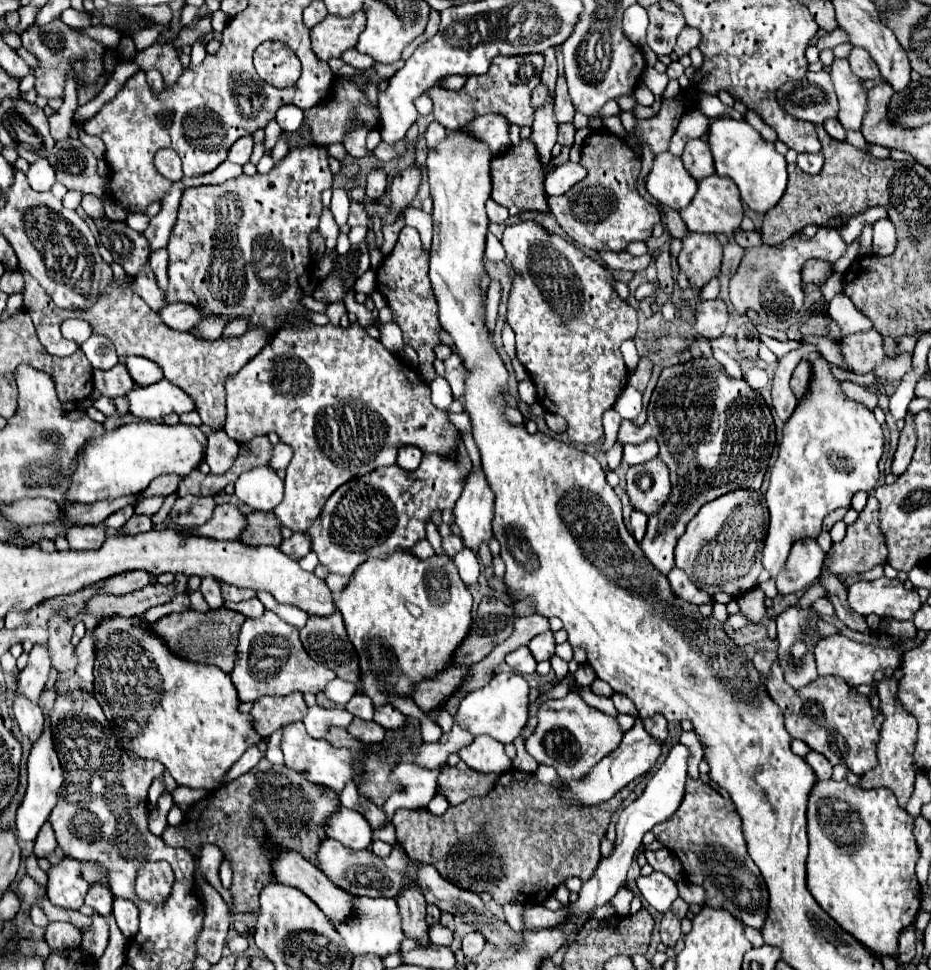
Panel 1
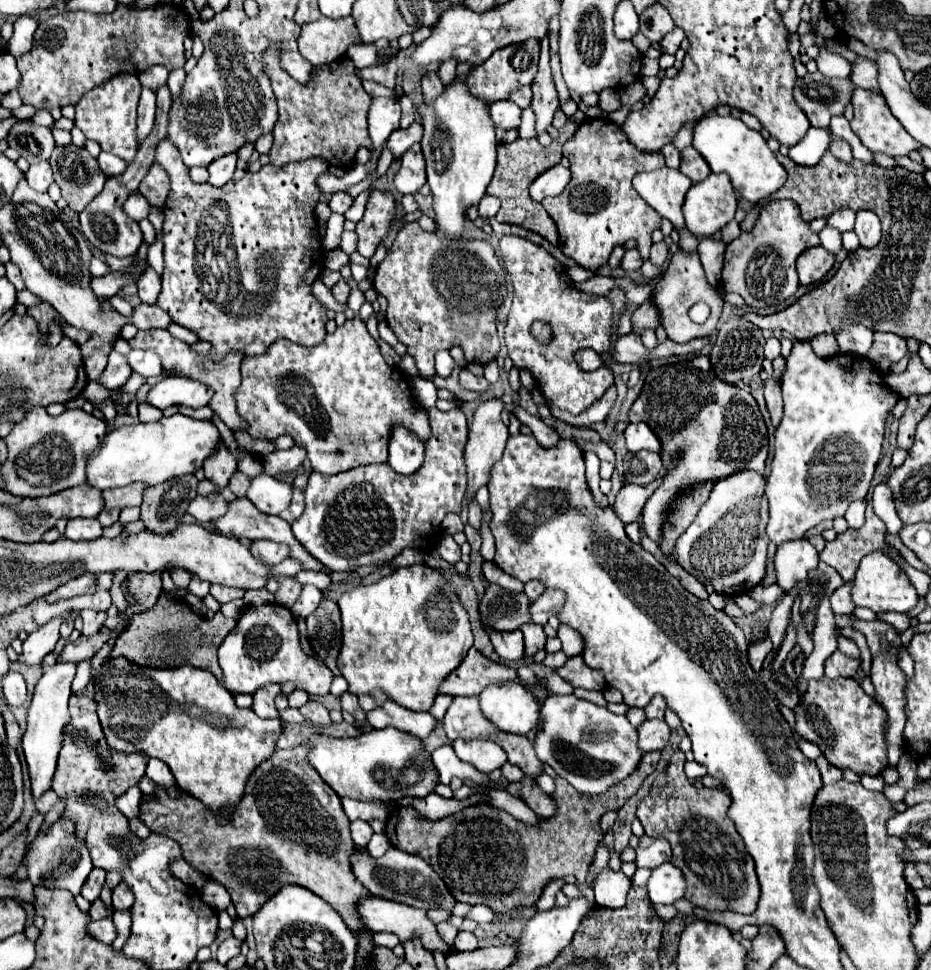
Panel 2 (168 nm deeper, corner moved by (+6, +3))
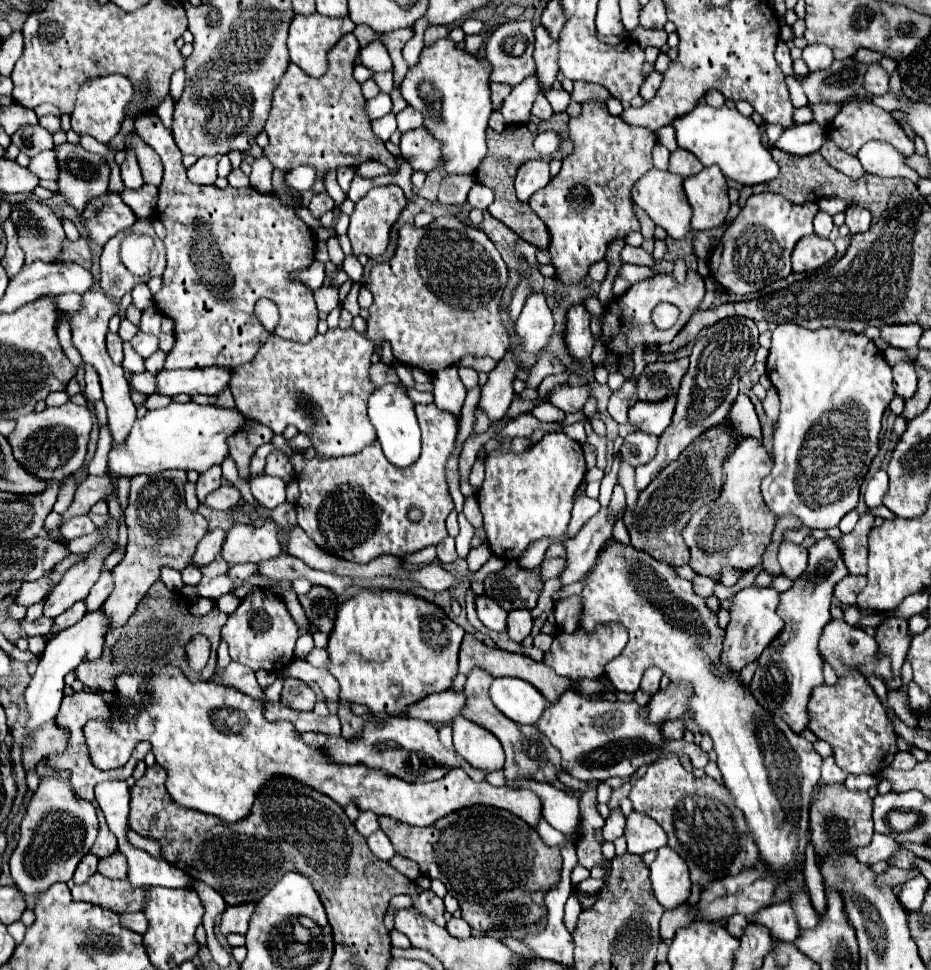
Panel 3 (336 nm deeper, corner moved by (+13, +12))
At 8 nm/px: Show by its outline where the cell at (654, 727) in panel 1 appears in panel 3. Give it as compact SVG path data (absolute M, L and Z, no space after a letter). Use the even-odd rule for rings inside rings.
M649 668L649 672L645 672L643 680L641 680L641 690L649 696L657 694L659 692L659 682L661 682L661 676L663 672L657 672L655 668Z

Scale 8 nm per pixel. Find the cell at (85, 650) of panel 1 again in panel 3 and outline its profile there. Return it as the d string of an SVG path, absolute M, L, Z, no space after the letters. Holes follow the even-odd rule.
M103 572L99 576L99 580L95 582L95 586L91 588L89 596L85 598L85 604L87 604L87 612L95 612L101 608L101 604L107 600L107 596L111 594L113 590L113 580L111 580L111 572Z

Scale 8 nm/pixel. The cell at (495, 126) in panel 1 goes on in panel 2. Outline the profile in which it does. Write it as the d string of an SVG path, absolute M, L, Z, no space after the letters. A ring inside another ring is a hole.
M498 101L490 105L490 115L496 127L500 129L518 129L522 109L512 101Z

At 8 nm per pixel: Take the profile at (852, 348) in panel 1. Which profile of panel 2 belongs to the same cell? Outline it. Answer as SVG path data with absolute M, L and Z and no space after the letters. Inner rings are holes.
M874 333L874 345L872 345L872 349L866 357L870 361L876 361L876 357L880 357L880 355L888 355L896 363L906 353L908 353L906 339L902 339L898 335L892 335L892 333Z

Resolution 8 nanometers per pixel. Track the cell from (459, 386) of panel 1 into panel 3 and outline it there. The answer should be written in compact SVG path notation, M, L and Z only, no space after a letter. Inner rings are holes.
M459 368L459 376L461 376L461 382L465 384L465 388L475 388L475 386L479 386L477 370L473 370L473 368Z

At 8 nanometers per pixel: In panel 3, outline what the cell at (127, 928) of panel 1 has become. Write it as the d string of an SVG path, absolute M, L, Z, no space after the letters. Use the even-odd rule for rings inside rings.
M115 852L109 858L99 860L99 874L107 878L127 878L127 862L121 852Z

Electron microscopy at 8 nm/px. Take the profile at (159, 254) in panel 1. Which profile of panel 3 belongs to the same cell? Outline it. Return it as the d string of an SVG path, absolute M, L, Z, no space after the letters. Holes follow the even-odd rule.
M137 284L133 288L133 304L139 308L139 310L145 310L147 306L153 304L153 296L151 296L151 290L147 284Z

